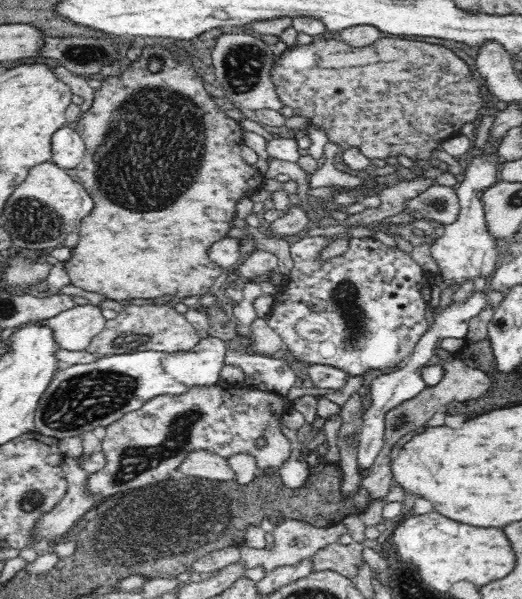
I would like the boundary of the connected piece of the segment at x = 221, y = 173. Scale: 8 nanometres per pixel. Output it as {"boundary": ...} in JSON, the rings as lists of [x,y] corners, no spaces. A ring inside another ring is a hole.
{"boundary":[[[162,45],[146,46],[142,48],[142,54],[136,61],[129,61],[127,69],[118,76],[108,76],[102,79],[102,85],[94,92],[94,99],[90,109],[81,113],[73,124],[75,130],[79,132],[79,137],[85,143],[85,154],[82,161],[76,166],[78,181],[85,187],[85,190],[94,200],[94,207],[86,218],[80,222],[78,227],[79,240],[76,246],[71,249],[70,259],[63,262],[64,269],[70,277],[70,283],[74,287],[80,287],[84,291],[94,291],[101,293],[107,298],[122,301],[124,299],[155,299],[164,295],[172,295],[179,298],[189,298],[192,295],[206,295],[208,289],[212,287],[214,280],[223,272],[223,268],[212,260],[210,247],[214,247],[221,239],[226,238],[226,234],[233,227],[237,209],[237,201],[241,197],[250,197],[248,192],[255,192],[264,187],[264,182],[268,181],[264,175],[253,165],[248,165],[242,157],[240,151],[243,147],[243,128],[240,122],[226,115],[223,108],[218,106],[213,97],[204,88],[203,79],[198,77],[190,61],[180,61],[184,55],[174,53],[174,47],[162,47]],[[158,54],[163,59],[163,68],[156,73],[148,70],[147,61],[150,56]]]}

